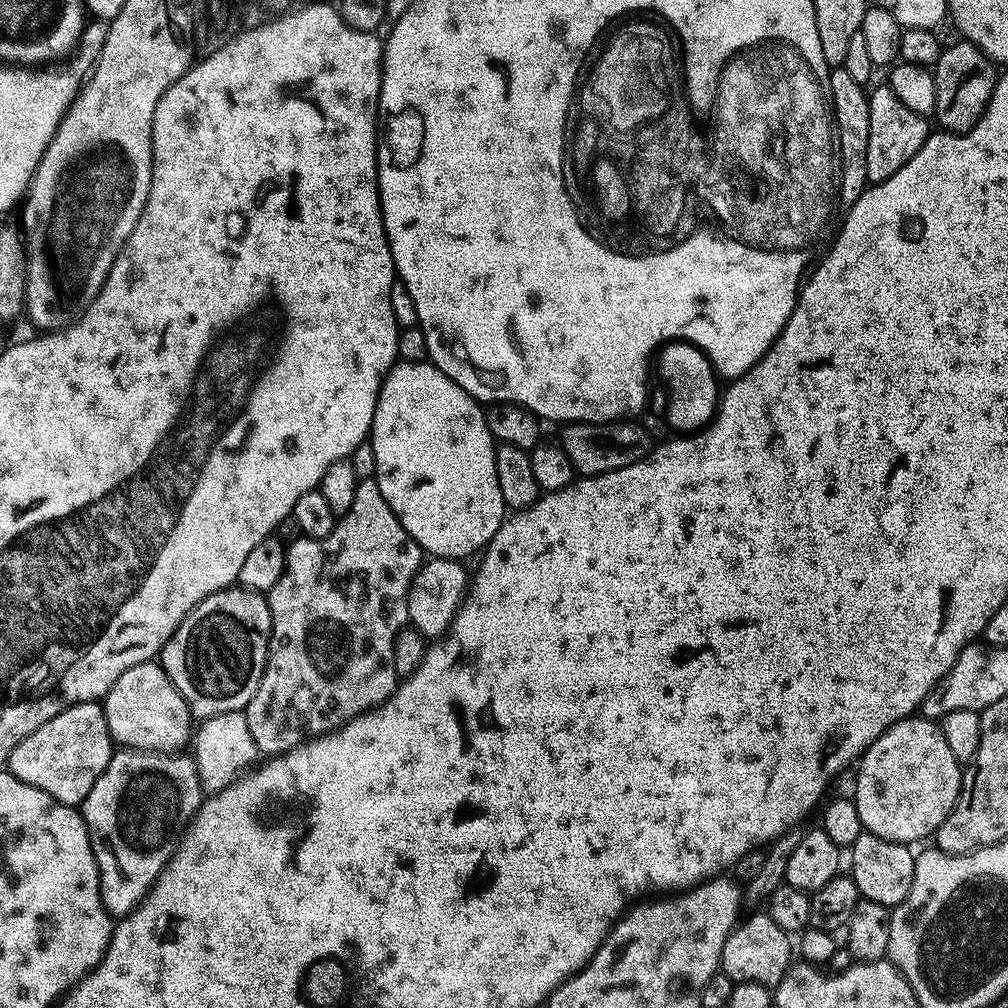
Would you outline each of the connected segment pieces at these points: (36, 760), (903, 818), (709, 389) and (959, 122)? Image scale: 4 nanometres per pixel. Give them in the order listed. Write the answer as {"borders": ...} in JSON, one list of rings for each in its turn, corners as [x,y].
{"borders":[[[[99,703],[64,708],[50,722],[38,726],[8,755],[7,771],[22,782],[50,794],[58,802],[79,806],[106,770],[114,751],[112,733]]],[[[900,720],[864,751],[859,764],[860,772],[855,773],[858,818],[878,838],[909,846],[915,845],[915,840],[929,839],[960,796],[961,761],[954,758],[943,727],[934,720]]],[[[669,341],[665,343],[657,353],[656,359],[658,358],[658,372],[666,386],[666,414],[664,413],[665,421],[670,428],[674,428],[676,432],[694,432],[700,429],[703,429],[715,415],[715,411],[718,407],[719,397],[720,397],[720,386],[717,386],[716,380],[718,381],[715,369],[712,364],[709,362],[708,357],[705,355],[700,348],[695,344],[690,344],[687,341]]],[[[959,42],[941,51],[934,65],[936,78],[936,111],[934,120],[946,132],[968,132],[980,121],[981,114],[990,102],[992,92],[996,89],[998,68],[975,44]]]]}

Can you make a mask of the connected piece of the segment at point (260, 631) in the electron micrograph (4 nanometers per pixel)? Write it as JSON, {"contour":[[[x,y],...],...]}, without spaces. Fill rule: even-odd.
{"contour":[[[245,586],[221,588],[220,591],[210,594],[182,621],[176,633],[164,645],[158,660],[164,672],[182,694],[184,701],[188,703],[188,710],[193,717],[207,718],[227,712],[239,712],[246,708],[250,702],[250,694],[240,692],[240,683],[247,674],[252,681],[258,677],[261,659],[267,656],[273,621],[268,609],[267,595]]]}

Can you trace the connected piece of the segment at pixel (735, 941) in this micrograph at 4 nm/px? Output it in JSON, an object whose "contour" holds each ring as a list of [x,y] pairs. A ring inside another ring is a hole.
{"contour":[[[767,914],[741,919],[722,946],[720,968],[723,975],[737,984],[779,984],[794,960],[794,944],[788,940],[791,940],[789,933],[783,932]]]}

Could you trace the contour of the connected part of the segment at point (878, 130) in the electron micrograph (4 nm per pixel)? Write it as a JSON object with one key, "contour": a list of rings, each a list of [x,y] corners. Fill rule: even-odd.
{"contour":[[[887,88],[871,89],[868,97],[868,109],[870,110],[870,138],[866,142],[866,174],[868,184],[880,184],[886,178],[898,174],[918,150],[928,140],[930,135],[929,121],[919,116],[914,110],[902,106],[895,94]]]}

